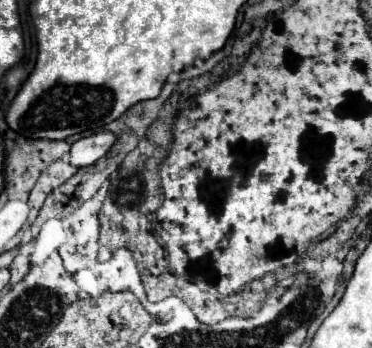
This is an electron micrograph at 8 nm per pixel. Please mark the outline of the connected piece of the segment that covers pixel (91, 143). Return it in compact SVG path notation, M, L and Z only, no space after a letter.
M102 131L102 133L90 135L90 137L78 139L70 149L68 161L74 167L88 167L94 161L98 161L100 157L104 157L110 151L110 147L114 145L114 141L116 141L116 135L110 131Z

